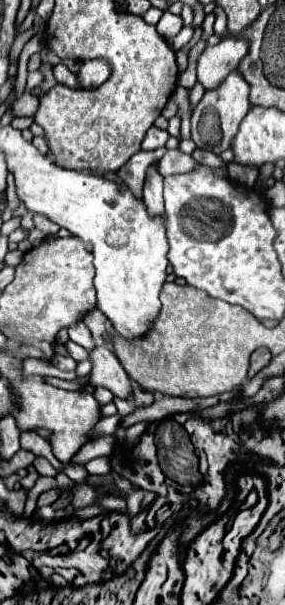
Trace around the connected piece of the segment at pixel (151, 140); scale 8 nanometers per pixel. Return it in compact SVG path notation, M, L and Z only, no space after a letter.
M152 126L141 144L141 149L145 151L155 150L157 148L165 146L170 134L167 130L161 130L155 126Z

